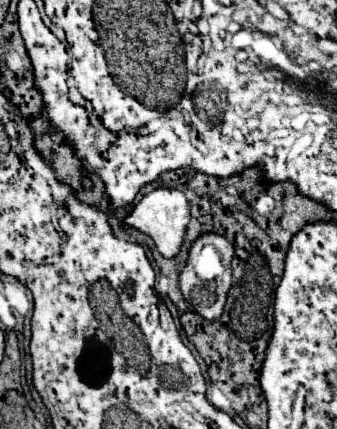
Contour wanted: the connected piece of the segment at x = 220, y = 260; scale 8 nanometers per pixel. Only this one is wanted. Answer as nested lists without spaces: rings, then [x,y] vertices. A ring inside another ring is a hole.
[[[219,233],[199,235],[189,249],[189,257],[187,257],[185,267],[179,275],[179,287],[181,287],[185,301],[189,301],[195,307],[195,311],[205,319],[213,321],[213,319],[219,319],[223,313],[223,305],[225,305],[229,287],[231,287],[231,259],[233,259],[233,255],[235,255],[233,243],[229,243]]]

